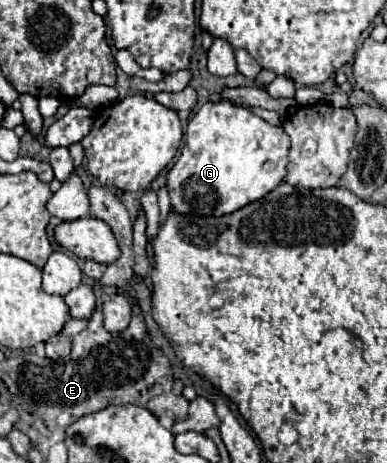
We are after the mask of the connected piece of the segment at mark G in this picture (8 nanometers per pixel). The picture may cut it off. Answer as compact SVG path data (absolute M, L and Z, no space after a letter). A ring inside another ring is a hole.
M227 100L219 104L203 104L199 112L191 118L185 134L185 148L167 174L167 190L171 196L173 212L185 216L225 216L241 210L243 206L269 194L275 186L279 186L285 180L289 164L287 150L289 136L281 126L271 126L263 118Z

